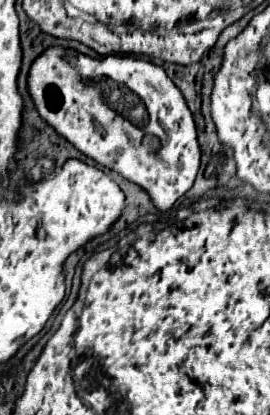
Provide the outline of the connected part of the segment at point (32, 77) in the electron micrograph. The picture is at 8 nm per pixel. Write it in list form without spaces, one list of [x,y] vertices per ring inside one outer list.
[[[50,46],[32,62],[26,86],[38,114],[58,134],[62,134],[88,158],[98,160],[100,166],[106,166],[122,174],[126,180],[142,186],[158,210],[170,210],[174,202],[192,188],[200,168],[200,144],[196,140],[196,126],[182,92],[174,86],[162,66],[118,54],[92,58],[72,48]]]

